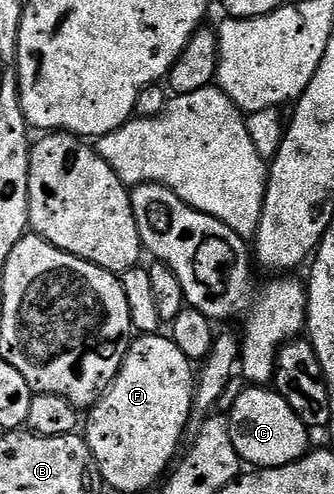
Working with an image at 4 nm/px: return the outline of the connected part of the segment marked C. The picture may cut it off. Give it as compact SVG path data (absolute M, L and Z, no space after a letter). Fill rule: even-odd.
M252 384L247 387L232 402L232 411L226 414L228 427L230 428L230 440L234 440L234 452L238 452L241 463L250 465L249 467L256 470L273 470L279 466L285 466L291 462L297 462L298 459L309 453L308 434L310 427L302 420L298 420L298 416L294 416L294 408L290 408L290 404L286 404L286 400L282 400L282 396L276 393L275 389L265 388L260 384Z

